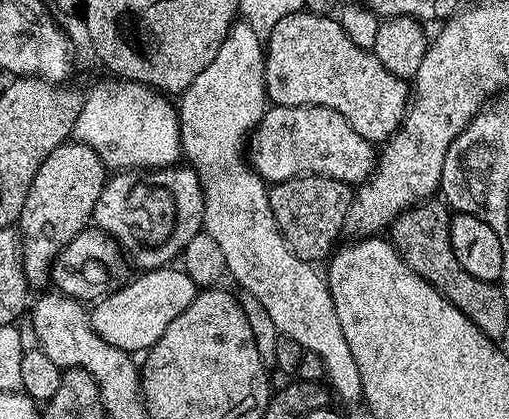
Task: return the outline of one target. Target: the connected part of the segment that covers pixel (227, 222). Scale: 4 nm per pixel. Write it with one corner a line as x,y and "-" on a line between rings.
245,21
235,22
220,49
216,49
216,57
192,82
185,84
182,93
182,104
176,107
182,128
182,155
190,158
189,166
200,184
205,234
220,245
227,272
234,274
239,288
252,293
268,309
279,333
297,341
303,352
319,355
330,374
331,385
344,398
357,400
362,393
360,369
356,369
352,349
344,341
327,280
292,253
274,220
266,180
251,166
247,156
242,156
252,132
268,110
263,42

